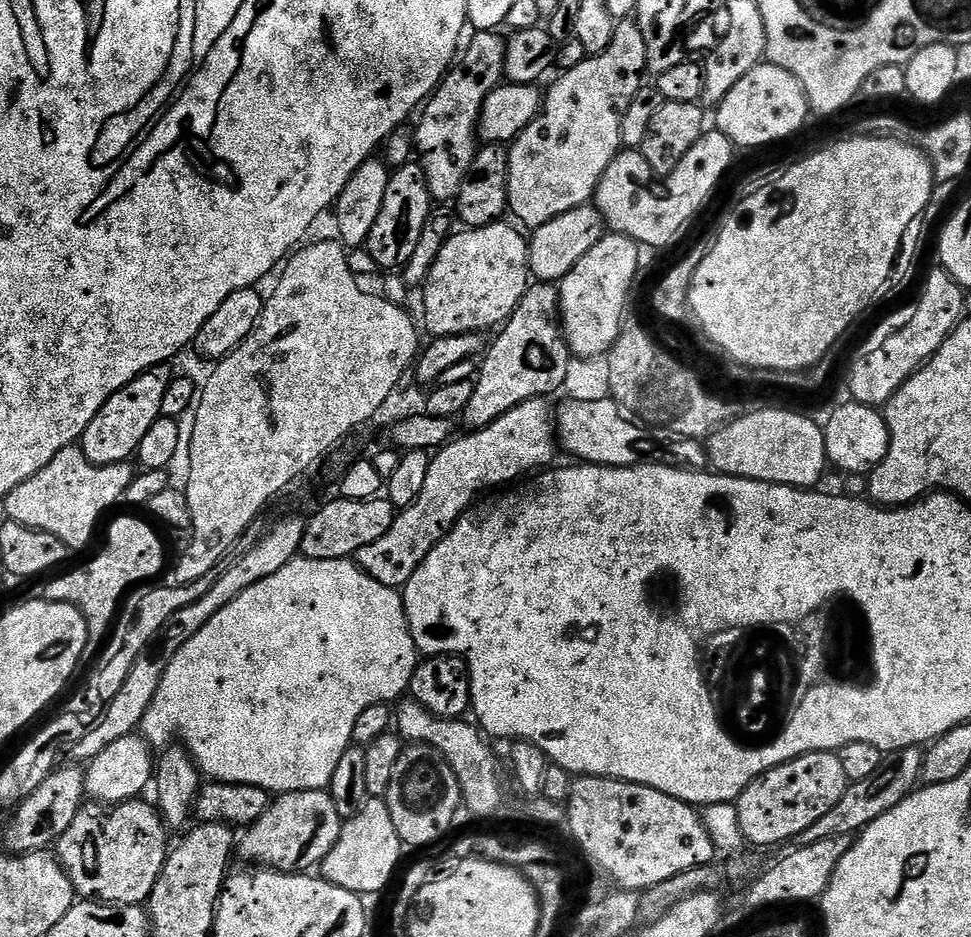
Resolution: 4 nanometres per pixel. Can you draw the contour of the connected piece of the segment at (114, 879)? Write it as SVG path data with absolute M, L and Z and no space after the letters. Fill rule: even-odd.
M140 798L127 800L111 811L95 802L89 803L81 807L66 834L56 841L55 855L76 889L77 897L102 904L143 905L147 901L168 859L170 840L168 844L169 833L159 811L144 802Z

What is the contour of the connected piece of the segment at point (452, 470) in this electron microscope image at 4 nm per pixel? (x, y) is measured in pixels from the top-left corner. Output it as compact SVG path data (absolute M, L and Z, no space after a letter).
M544 398L527 400L514 406L514 410L502 414L492 424L464 434L468 436L457 435L449 440L432 456L422 494L418 494L415 502L397 515L390 530L386 530L378 542L370 542L370 546L362 546L362 550L356 552L356 565L367 576L374 578L374 582L382 582L382 586L397 590L403 589L404 584L410 582L414 570L422 566L426 554L430 554L430 550L442 542L462 513L477 503L481 494L519 481L519 476L531 468L547 469L558 453L554 412L552 408L548 409L548 403Z

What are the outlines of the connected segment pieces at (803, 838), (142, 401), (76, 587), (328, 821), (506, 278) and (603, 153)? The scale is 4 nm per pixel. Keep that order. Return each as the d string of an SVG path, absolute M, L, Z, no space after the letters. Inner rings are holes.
M920 746L899 748L896 752L887 753L878 770L870 774L870 778L849 783L846 794L838 798L837 804L798 837L799 846L811 846L814 842L822 842L822 838L855 837L863 832L866 826L870 826L870 822L882 818L886 810L894 810L894 806L898 806L898 802L902 802L910 793L916 791L921 783L924 753L925 749Z
M159 364L146 370L134 382L122 386L122 390L115 392L94 414L94 422L86 426L83 436L78 441L78 447L84 451L84 457L92 464L123 464L135 457L143 436L159 420L162 410L162 397L166 394L166 386L174 378L168 364Z
M136 516L118 517L108 528L104 549L89 564L84 564L81 568L76 568L48 584L47 599L65 600L67 604L75 604L84 612L89 649L99 649L102 641L111 633L118 609L129 591L127 588L131 584L143 585L148 582L143 580L158 575L164 568L165 541L160 541L159 534L155 532L157 529L147 519L144 520L139 520Z
M306 790L305 792L286 792L277 795L271 806L239 837L238 856L250 863L252 866L263 866L268 870L277 872L298 872L307 873L315 869L324 861L326 854L338 842L338 834L342 827L342 821L338 810L334 806L334 798L328 790Z
M504 223L457 231L438 252L437 260L429 270L428 279L422 285L424 324L428 327L429 337L461 336L467 332L484 334L487 328L499 329L514 314L518 302L522 302L530 283L528 240L519 227L511 228Z
M635 19L619 21L610 46L606 46L606 50L602 54L588 56L578 66L561 71L559 75L560 77L553 82L552 89L543 97L540 113L534 118L534 122L530 122L530 126L526 126L526 130L522 130L519 138L513 140L508 148L508 212L516 215L521 220L519 223L528 230L534 230L538 226L550 222L550 218L558 218L558 214L566 214L570 210L581 208L583 204L589 203L595 197L596 187L600 184L602 174L606 174L606 166L610 166L610 162L616 157L617 152L621 151L620 135L626 106L630 106L634 94L638 94L638 90L642 86L643 80L640 79L646 76L646 38L642 38L642 30L636 24Z

